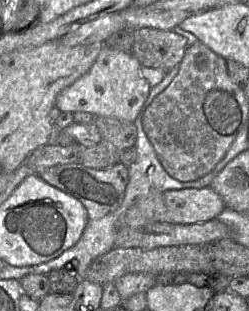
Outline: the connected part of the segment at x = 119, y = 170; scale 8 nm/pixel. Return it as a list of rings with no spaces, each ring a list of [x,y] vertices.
[[[120,161],[106,169],[92,169],[80,162],[55,165],[37,175],[49,185],[79,200],[87,211],[88,220],[96,220],[115,211],[122,203],[128,184],[128,167]]]

